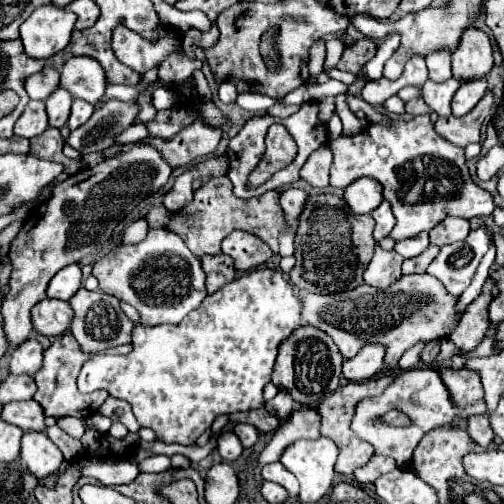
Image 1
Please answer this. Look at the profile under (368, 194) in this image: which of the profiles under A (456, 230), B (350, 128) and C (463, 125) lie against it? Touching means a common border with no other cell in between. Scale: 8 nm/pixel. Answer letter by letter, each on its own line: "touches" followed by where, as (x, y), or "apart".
A: apart
B: apart
C: apart

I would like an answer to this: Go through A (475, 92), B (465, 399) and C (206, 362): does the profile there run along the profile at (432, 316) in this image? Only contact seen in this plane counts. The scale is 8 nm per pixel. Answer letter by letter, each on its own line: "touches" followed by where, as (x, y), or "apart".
A: apart
B: apart
C: touches (301, 310)

